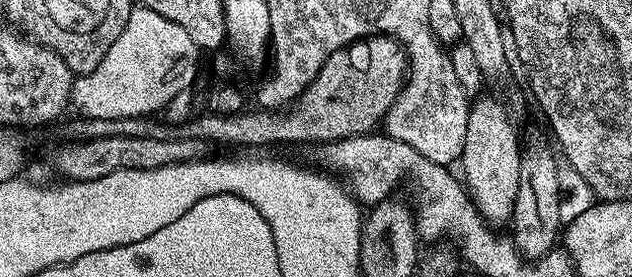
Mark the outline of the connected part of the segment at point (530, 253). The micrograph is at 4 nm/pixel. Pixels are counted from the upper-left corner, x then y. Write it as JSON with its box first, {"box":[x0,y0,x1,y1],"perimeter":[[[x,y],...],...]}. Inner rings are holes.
{"box":[512,145,563,261],"perimeter":[[[534,145],[525,150],[520,163],[520,187],[516,191],[516,203],[512,218],[514,246],[528,261],[540,259],[555,248],[560,241],[563,223],[559,214],[560,188],[557,182],[559,158],[546,145]]]}

